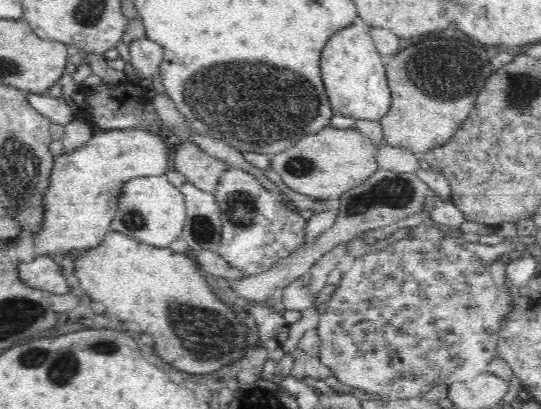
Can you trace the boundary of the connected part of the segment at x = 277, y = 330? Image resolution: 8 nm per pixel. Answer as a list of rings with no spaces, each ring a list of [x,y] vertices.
[[[264,304],[249,305],[242,313],[255,320],[257,332],[259,332],[259,343],[267,351],[282,348],[283,342],[289,338],[290,326],[285,323],[283,316],[273,313]]]

